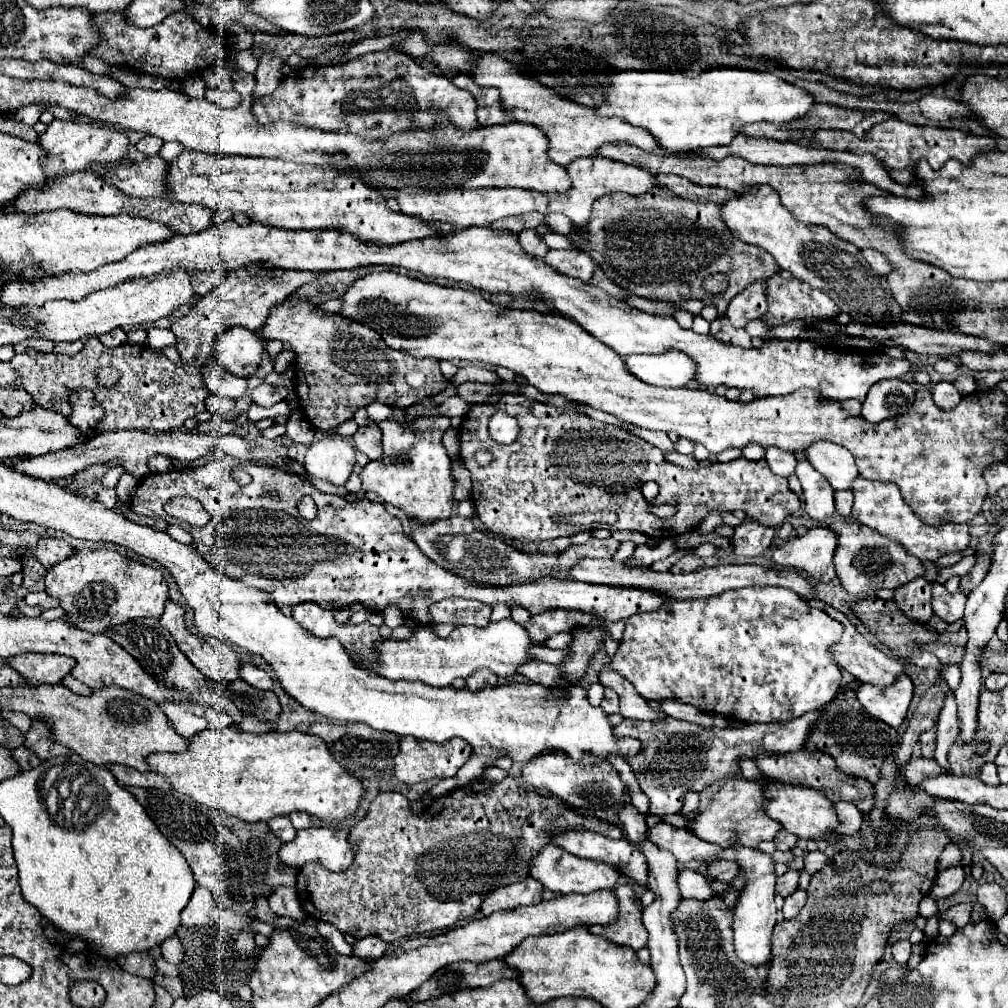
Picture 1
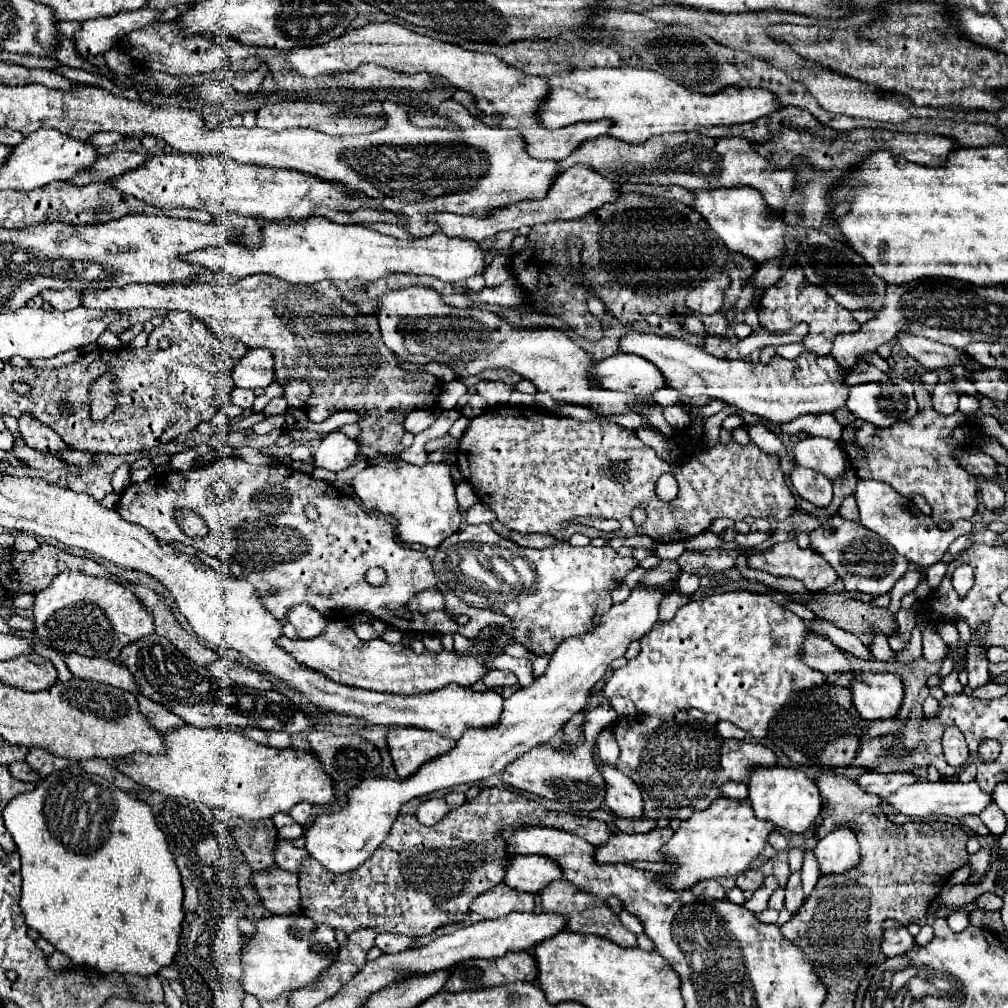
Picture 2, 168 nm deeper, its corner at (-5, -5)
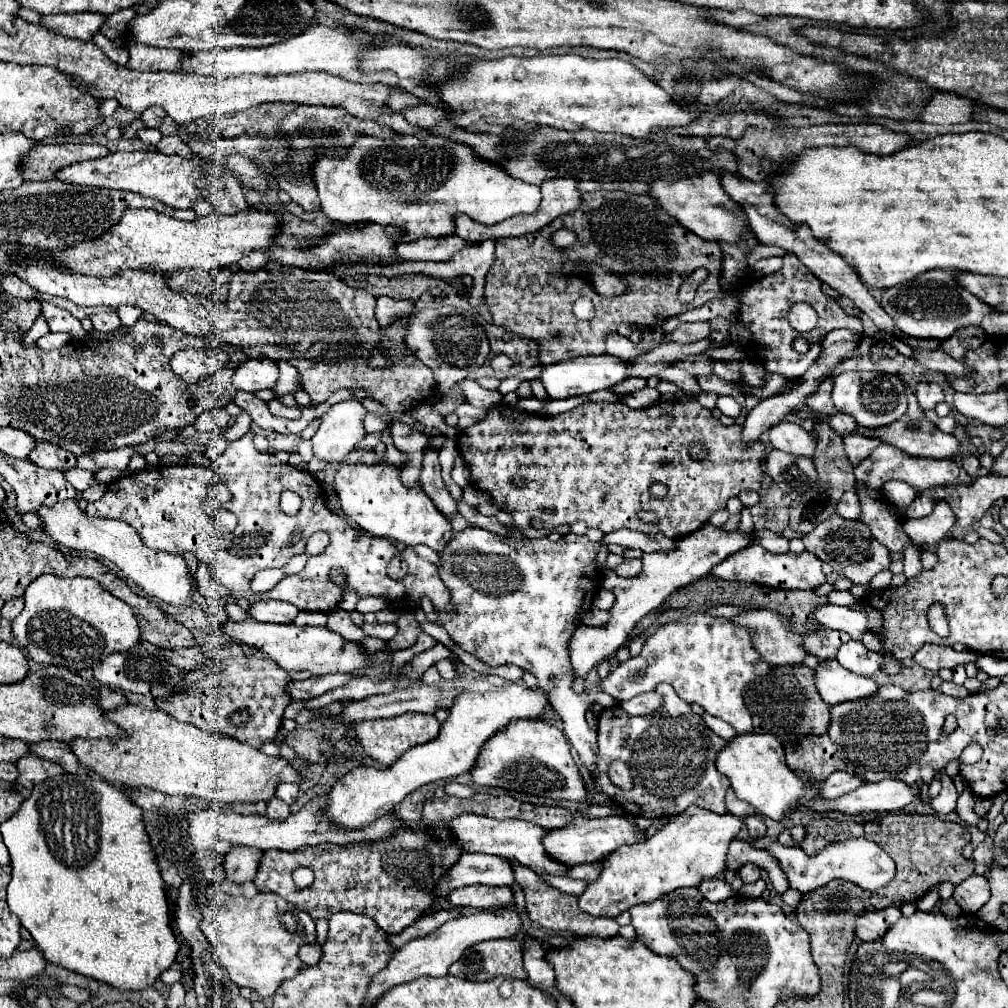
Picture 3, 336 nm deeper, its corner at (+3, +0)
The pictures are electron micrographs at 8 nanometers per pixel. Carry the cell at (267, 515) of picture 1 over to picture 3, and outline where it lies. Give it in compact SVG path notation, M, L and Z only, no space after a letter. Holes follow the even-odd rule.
M250 433L228 445L226 453L220 457L216 473L212 467L194 465L160 465L156 469L144 469L108 483L102 499L88 503L86 511L90 515L126 521L138 529L144 545L156 551L194 553L198 561L210 565L213 580L230 589L234 599L248 599L256 603L258 599L250 591L250 579L254 573L268 567L282 569L294 555L304 553L306 541L312 533L326 531L330 535L326 551L318 557L310 557L306 569L300 573L284 575L278 591L262 593L260 599L280 599L294 603L302 611L330 613L340 605L344 591L328 579L328 571L342 569L346 585L360 597L382 597L394 607L398 607L398 603L414 607L422 601L422 597L428 597L430 603L436 609L444 609L444 613L450 607L450 593L440 581L436 565L420 559L410 547L398 551L392 541L354 529L344 517L326 507L326 497L312 473L298 471L288 463L280 463L272 455L260 453L254 449ZM216 475L232 493L232 499L224 503L224 507L208 495L208 485L216 479ZM286 489L302 497L302 507L296 517L288 517L280 509L280 495ZM298 527L300 539L292 543L292 535ZM394 557L402 557L408 563L408 575L402 581L394 581L386 573L386 567Z

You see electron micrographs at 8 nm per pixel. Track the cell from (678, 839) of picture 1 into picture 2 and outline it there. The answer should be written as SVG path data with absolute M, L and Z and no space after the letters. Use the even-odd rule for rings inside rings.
M654 828L646 834L622 834L614 832L608 842L596 846L596 862L632 862L632 860L652 860L658 862L660 848L670 840L670 828Z

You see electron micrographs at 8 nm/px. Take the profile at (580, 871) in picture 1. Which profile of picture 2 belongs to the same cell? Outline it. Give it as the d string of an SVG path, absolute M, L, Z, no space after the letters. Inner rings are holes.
M536 854L512 856L508 860L506 874L502 878L506 886L530 894L540 892L552 880L562 880L560 868L550 858L540 858Z

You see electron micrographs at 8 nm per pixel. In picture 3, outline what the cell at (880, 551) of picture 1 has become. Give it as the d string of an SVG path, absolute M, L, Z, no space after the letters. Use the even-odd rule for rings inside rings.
M830 515L824 519L814 531L802 535L802 541L806 545L806 551L816 555L820 561L828 563L840 577L850 579L856 585L868 585L872 577L880 571L886 571L890 567L890 551L872 537L868 525L852 519L844 519L840 515Z

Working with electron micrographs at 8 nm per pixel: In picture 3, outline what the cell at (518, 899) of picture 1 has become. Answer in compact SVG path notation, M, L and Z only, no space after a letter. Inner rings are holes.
M468 885L454 889L448 895L454 907L474 907L474 909L502 909L514 903L512 887L492 887L492 885Z

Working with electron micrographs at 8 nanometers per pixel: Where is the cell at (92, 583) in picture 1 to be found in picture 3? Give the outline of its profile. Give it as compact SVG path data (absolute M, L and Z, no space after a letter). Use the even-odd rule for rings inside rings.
M40 575L32 581L24 593L24 609L12 623L14 639L26 651L26 655L38 663L46 665L62 665L72 669L90 669L100 663L112 651L128 651L132 645L140 641L140 627L134 611L120 599L116 599L110 591L98 585L96 579L84 577L58 577L58 575Z

